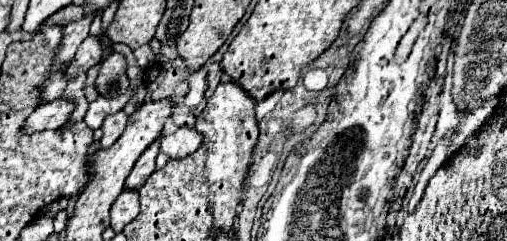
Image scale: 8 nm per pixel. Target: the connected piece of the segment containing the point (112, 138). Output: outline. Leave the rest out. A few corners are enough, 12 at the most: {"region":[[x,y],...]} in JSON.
{"region":[[126,112],[110,114],[102,124],[102,148],[110,148],[126,128]]}

